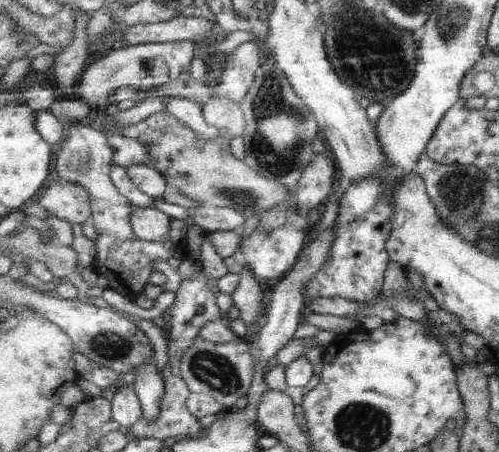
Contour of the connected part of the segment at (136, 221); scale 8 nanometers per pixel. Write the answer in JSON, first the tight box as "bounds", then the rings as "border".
{"bounds":[131,207,172,242],"border":[[[135,207],[131,215],[136,235],[147,242],[161,242],[170,238],[172,218],[157,207]]]}

